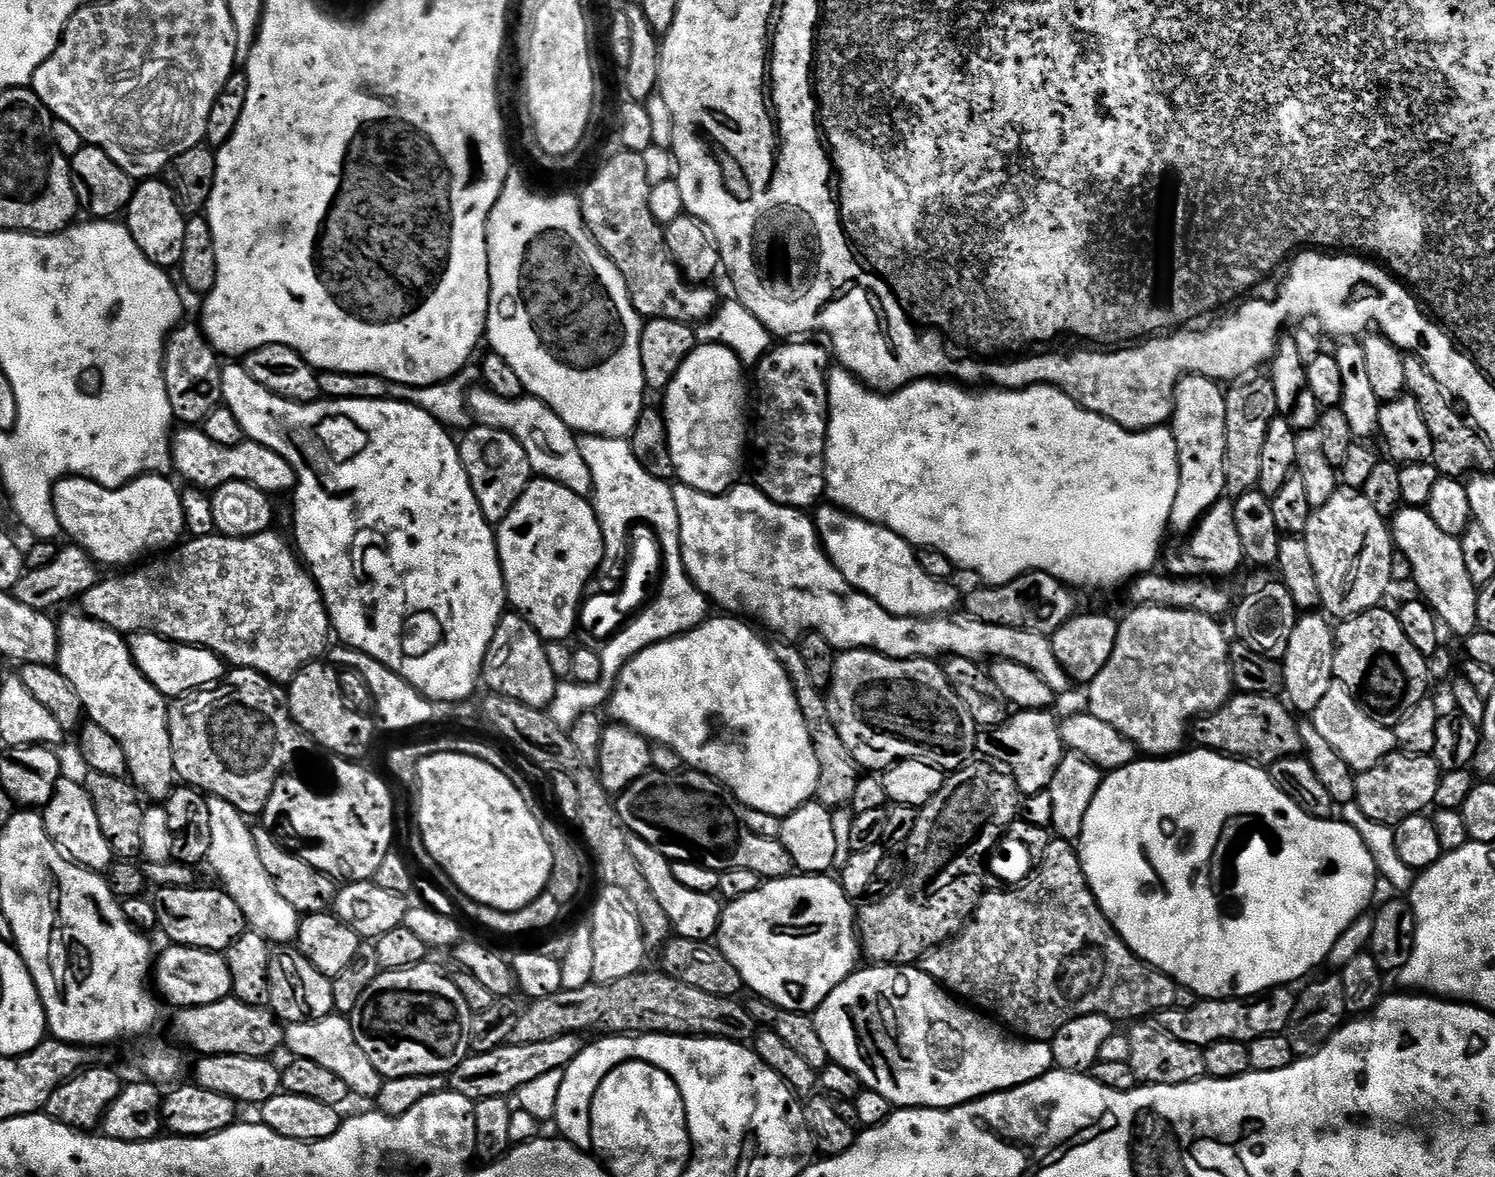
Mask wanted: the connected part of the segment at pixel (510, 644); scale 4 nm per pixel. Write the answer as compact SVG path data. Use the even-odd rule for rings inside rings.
M515 610L505 611L494 630L494 638L486 650L483 683L488 683L487 691L497 696L514 698L526 706L547 709L555 696L558 678L550 668L546 642Z

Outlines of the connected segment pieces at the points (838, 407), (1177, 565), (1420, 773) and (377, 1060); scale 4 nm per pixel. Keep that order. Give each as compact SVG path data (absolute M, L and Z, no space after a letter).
M839 366L833 367L828 373L828 441L826 442L826 450L824 451L824 486L826 496L831 503L838 508L843 508L845 512L851 512L854 516L860 516L863 520L869 520L875 524L882 524L885 528L889 528L891 532L897 532L909 544L917 549L932 549L940 551L955 565L957 569L965 568L968 572L977 572L981 576L985 585L1005 584L1014 578L1018 578L1024 572L1033 570L1045 572L1054 578L1058 578L1063 584L1071 586L1073 589L1080 588L1116 588L1119 584L1127 585L1136 579L1153 571L1152 568L1162 556L1162 547L1160 543L1164 540L1164 532L1169 531L1168 519L1170 518L1170 510L1174 510L1174 498L1178 495L1178 474L1180 467L1178 466L1178 446L1174 442L1174 434L1171 427L1161 426L1159 428L1148 428L1144 432L1131 432L1122 426L1118 426L1114 422L1110 422L1110 418L1102 418L1098 414L1094 414L1090 410L1086 410L1078 402L1074 402L1074 398L1070 398L1062 390L1051 388L1049 384L1035 384L1029 388L997 388L995 386L985 387L983 390L973 390L968 386L961 386L956 382L949 382L944 378L929 378L926 380L916 380L913 384L908 384L905 388L899 388L897 392L889 392L887 394L873 391L868 385L861 383L852 373Z
M1222 498L1210 506L1199 524L1192 529L1185 544L1163 553L1163 563L1168 563L1167 571L1177 578L1224 578L1232 576L1246 561L1242 550L1242 541L1238 538L1238 525L1234 522L1234 503Z
M1397 750L1382 758L1378 766L1370 766L1370 770L1357 775L1355 802L1374 822L1395 826L1406 818L1427 813L1435 805L1441 775L1440 763L1430 754L1413 756Z
M425 962L406 970L381 971L380 976L370 982L366 994L358 998L358 1006L354 1006L350 1019L354 1038L358 1038L358 1046L366 1050L366 1058L374 1062L374 1070L378 1070L380 1076L393 1080L407 1076L451 1074L472 1052L472 1014L470 1006L466 1006L466 998L458 994L458 986L454 986L451 975L443 976L432 962Z

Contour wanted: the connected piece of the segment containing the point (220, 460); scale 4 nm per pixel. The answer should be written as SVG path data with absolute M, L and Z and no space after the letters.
M196 426L181 427L173 435L172 468L180 471L181 478L189 480L187 483L191 487L201 490L215 490L224 483L244 482L267 494L275 494L291 493L296 486L296 472L282 454L250 439L238 446L218 446L218 442L210 442L204 431Z

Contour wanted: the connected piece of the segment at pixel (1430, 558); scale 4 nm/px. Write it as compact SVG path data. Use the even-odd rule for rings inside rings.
M1401 507L1394 516L1394 544L1402 555L1408 559L1408 564L1412 567L1412 576L1416 579L1416 588L1425 604L1436 614L1436 619L1440 621L1445 629L1448 628L1457 638L1463 638L1478 631L1478 586L1470 578L1470 570L1466 570L1466 556L1462 554L1462 546L1457 537L1445 534L1438 530L1438 525L1434 523L1434 518L1424 508Z

